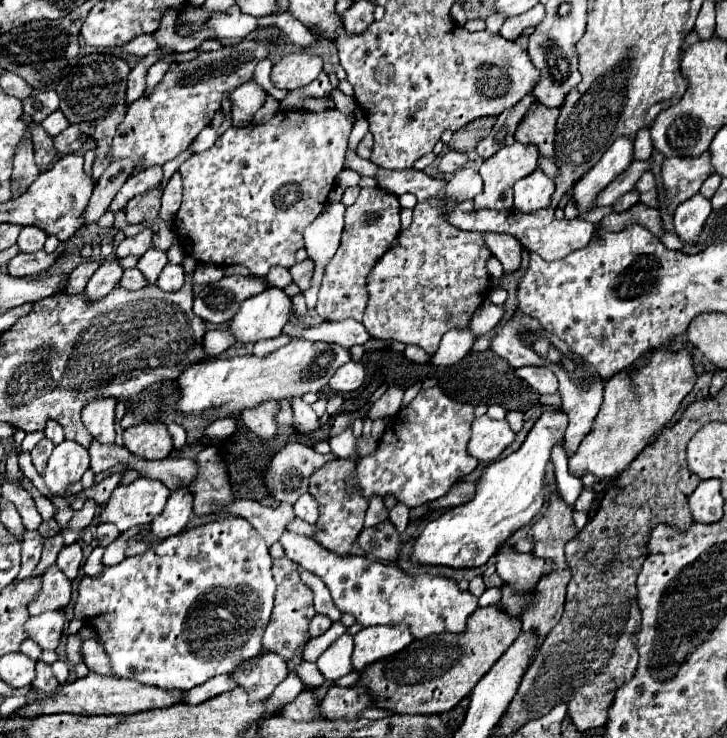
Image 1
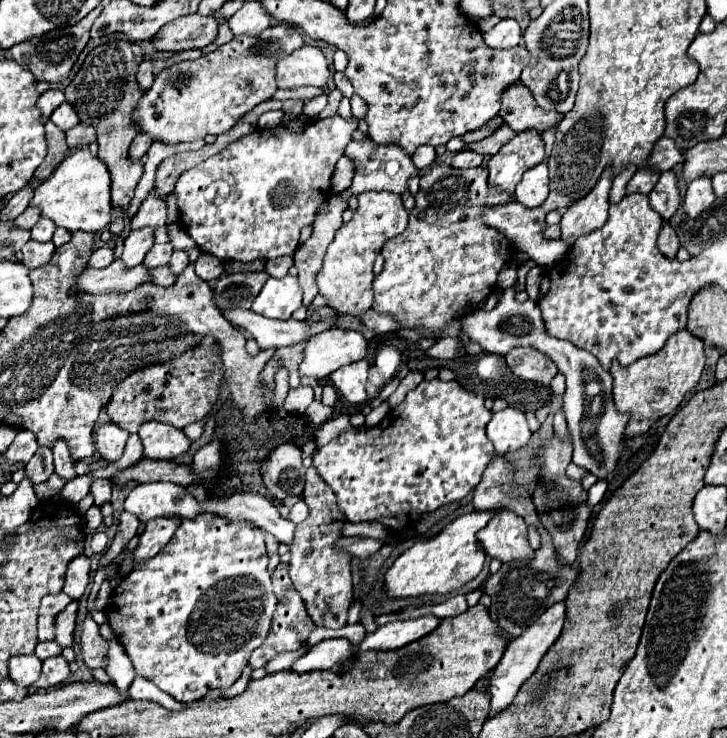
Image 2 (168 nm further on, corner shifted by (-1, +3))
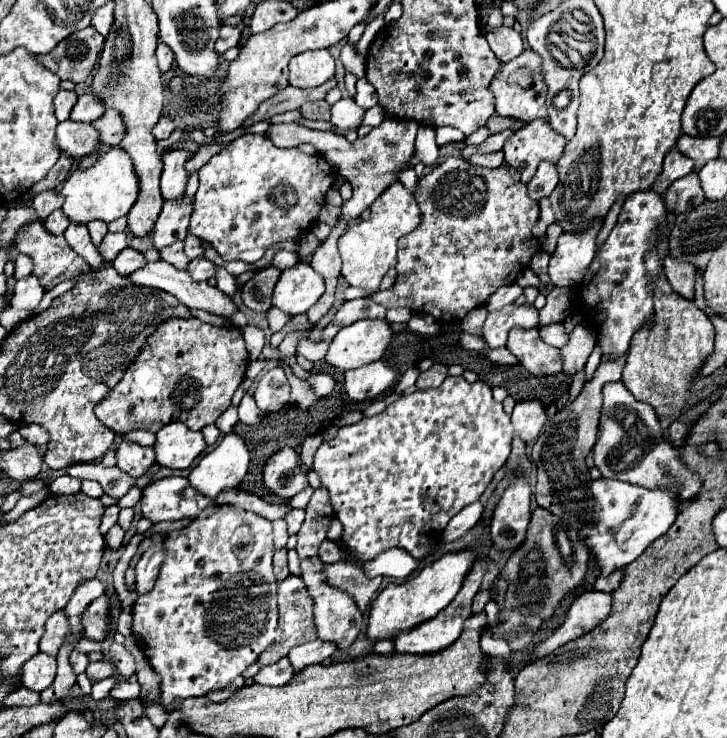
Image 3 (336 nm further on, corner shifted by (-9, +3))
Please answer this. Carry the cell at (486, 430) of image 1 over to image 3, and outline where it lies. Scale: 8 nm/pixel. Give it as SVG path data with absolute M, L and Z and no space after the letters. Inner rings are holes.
M521 401L515 405L511 415L511 425L523 441L533 441L539 437L547 421L547 409L539 401Z

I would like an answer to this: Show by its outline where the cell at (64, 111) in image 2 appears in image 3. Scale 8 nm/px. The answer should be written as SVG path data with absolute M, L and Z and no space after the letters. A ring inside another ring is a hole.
M85 93L85 95L79 97L77 105L73 107L71 119L75 119L75 121L95 121L103 113L105 113L105 107L99 101L99 97L95 97L93 93Z

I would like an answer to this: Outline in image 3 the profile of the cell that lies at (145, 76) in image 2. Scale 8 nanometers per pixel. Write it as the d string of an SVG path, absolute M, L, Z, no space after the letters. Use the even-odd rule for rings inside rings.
M159 43L159 47L157 47L157 61L159 61L161 73L167 73L171 69L171 65L173 65L173 53L171 53L169 45Z

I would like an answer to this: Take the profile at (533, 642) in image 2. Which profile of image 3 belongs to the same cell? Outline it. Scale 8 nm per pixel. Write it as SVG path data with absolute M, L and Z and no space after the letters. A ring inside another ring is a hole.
M589 591L579 595L571 605L565 617L565 623L559 629L555 629L551 637L547 637L535 647L531 661L545 657L547 653L553 653L555 649L559 649L561 645L577 637L583 637L585 633L595 629L595 625L603 623L609 617L611 601L613 601L611 593L601 593L601 591Z

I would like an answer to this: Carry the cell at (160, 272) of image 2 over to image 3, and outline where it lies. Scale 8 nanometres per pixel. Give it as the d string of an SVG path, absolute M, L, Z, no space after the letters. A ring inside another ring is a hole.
M199 257L199 259L193 259L193 261L189 263L187 271L189 271L191 277L195 277L197 281L201 281L201 279L207 281L207 279L215 277L215 273L217 273L217 265L215 265L213 261L205 259L205 257Z

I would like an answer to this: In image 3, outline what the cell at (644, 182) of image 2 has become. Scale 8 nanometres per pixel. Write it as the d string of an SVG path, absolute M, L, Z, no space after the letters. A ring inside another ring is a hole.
M673 147L673 149L665 155L663 173L661 173L661 177L655 181L653 191L657 191L657 193L665 193L667 187L671 185L671 181L675 181L675 179L679 179L679 177L691 173L693 167L695 167L695 163L693 163L689 157L685 157L683 153L679 153L677 147Z

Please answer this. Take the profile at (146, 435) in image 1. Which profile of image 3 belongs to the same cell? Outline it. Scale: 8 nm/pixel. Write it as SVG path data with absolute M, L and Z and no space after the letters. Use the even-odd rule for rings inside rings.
M183 423L165 425L157 433L155 453L157 463L169 469L189 469L191 463L205 451L207 443L203 441L201 431L191 431Z

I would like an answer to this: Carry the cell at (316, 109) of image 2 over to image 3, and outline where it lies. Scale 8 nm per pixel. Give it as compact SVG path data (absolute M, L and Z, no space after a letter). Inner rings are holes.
M343 97L331 107L329 123L337 129L349 129L355 123L355 129L359 129L363 125L363 117L365 117L365 109L361 109L351 97Z

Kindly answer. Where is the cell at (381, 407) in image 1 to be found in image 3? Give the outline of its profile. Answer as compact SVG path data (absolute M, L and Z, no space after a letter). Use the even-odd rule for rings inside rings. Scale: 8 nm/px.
M435 363L429 371L423 371L417 379L417 389L427 389L427 387L439 387L443 379L447 377L447 365L445 363Z

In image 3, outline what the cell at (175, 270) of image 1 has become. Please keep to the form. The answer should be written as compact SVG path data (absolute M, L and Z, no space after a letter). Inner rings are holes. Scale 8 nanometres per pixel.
M187 235L187 239L185 239L185 255L189 259L195 259L195 257L201 257L203 253L205 253L205 249L201 245L201 239L195 237L195 235Z

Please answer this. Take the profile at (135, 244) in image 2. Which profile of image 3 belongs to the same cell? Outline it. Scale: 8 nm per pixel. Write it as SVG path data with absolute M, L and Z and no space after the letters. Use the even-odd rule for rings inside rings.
M179 199L179 201L165 201L163 211L153 229L153 245L157 249L171 245L175 241L183 241L187 237L189 219L193 213L193 199Z

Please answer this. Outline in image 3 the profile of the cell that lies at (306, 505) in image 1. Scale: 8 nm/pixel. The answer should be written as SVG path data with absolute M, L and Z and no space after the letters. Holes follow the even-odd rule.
M291 509L287 515L285 515L285 523L287 523L287 531L289 535L295 535L303 523L303 509Z

